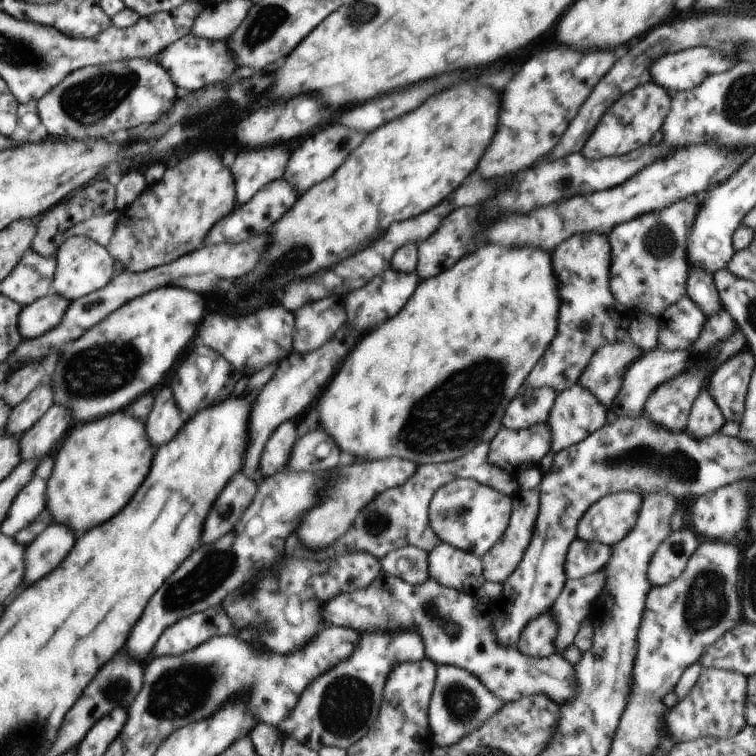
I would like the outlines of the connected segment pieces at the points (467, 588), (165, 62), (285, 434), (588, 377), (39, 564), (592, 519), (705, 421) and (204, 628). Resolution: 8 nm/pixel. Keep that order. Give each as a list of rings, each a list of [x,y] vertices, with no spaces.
[[[441,542],[427,557],[430,578],[442,586],[476,595],[486,582],[483,560],[451,544]]]
[[[192,32],[167,46],[154,60],[167,70],[180,92],[194,93],[207,86],[224,83],[239,68],[226,41],[200,38]]]
[[[284,422],[272,432],[272,436],[268,438],[264,446],[262,458],[260,458],[260,472],[264,476],[272,476],[286,468],[286,462],[288,462],[288,456],[290,456],[290,450],[296,438],[298,438],[296,426],[290,422]]]
[[[629,339],[607,344],[595,352],[589,366],[580,375],[580,386],[584,386],[606,410],[621,389],[625,370],[642,354]]]
[[[52,523],[35,540],[36,542],[32,541],[30,544],[32,548],[26,550],[26,584],[34,584],[36,580],[44,578],[52,568],[58,568],[76,542],[70,530]]]
[[[634,490],[603,496],[578,521],[577,538],[611,547],[634,528],[642,503],[641,495]]]
[[[705,381],[705,386],[700,391],[697,399],[693,402],[689,419],[685,428],[685,431],[689,434],[690,438],[701,439],[712,436],[719,432],[719,430],[724,426],[725,418],[722,411],[718,408],[718,405],[714,402],[711,394],[707,391],[707,382]]]
[[[222,605],[191,614],[170,625],[152,649],[154,657],[178,655],[199,647],[215,636],[234,632],[233,620]]]

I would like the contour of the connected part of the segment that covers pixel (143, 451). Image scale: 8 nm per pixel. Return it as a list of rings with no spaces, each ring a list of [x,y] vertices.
[[[118,411],[110,414],[110,418],[102,417],[96,421],[88,421],[86,424],[72,426],[58,448],[54,451],[54,478],[50,479],[50,506],[46,510],[56,524],[70,526],[74,532],[86,532],[90,528],[96,528],[116,516],[136,494],[140,484],[144,482],[150,462],[154,458],[154,448],[150,446],[144,424],[136,418],[126,416]]]

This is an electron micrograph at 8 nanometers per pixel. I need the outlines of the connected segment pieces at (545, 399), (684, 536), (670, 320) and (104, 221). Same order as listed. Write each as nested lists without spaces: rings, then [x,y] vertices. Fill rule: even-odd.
[[[542,387],[516,396],[514,402],[510,402],[506,407],[501,420],[502,427],[524,430],[546,423],[557,393],[554,389]]]
[[[694,528],[672,531],[651,556],[647,570],[651,586],[659,587],[676,580],[701,541]]]
[[[686,294],[673,305],[667,306],[659,317],[658,348],[667,351],[684,351],[703,329],[705,314]]]
[[[114,210],[99,217],[89,218],[88,221],[80,221],[78,224],[75,224],[66,230],[64,239],[66,240],[72,236],[85,236],[102,246],[108,246],[108,243],[116,230],[119,216],[120,212]]]

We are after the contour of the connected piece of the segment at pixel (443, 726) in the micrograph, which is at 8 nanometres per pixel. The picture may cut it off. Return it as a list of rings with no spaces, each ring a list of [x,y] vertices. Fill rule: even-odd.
[[[437,665],[437,677],[428,709],[434,743],[438,747],[455,745],[498,714],[505,704],[505,700],[495,695],[470,671],[454,665]]]

